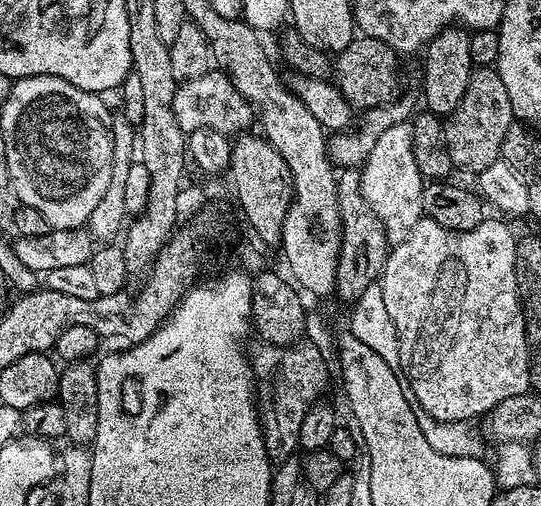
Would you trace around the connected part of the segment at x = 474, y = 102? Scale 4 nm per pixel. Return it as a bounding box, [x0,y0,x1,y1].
[443,66,516,174]

